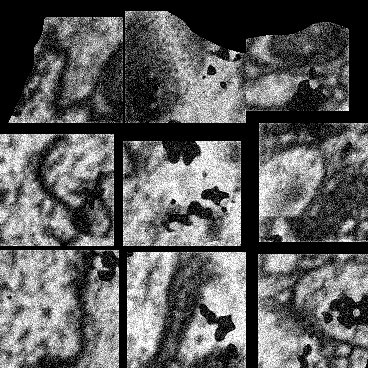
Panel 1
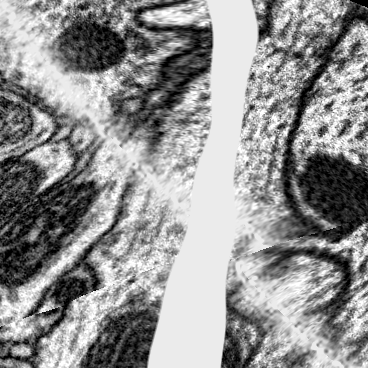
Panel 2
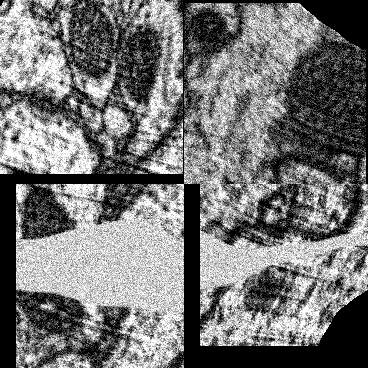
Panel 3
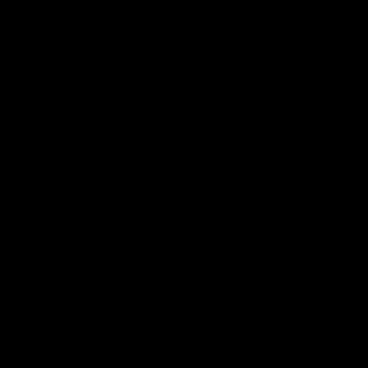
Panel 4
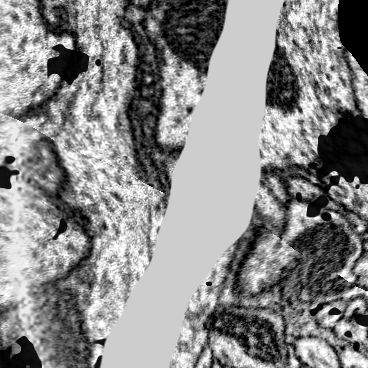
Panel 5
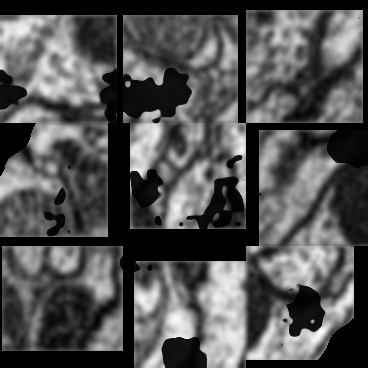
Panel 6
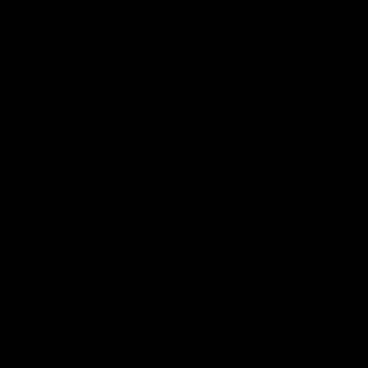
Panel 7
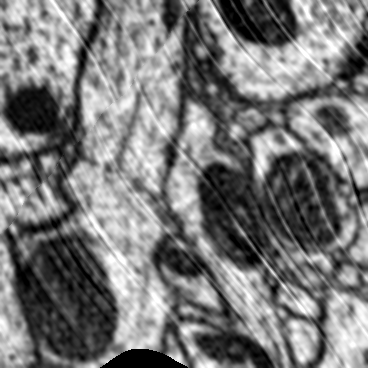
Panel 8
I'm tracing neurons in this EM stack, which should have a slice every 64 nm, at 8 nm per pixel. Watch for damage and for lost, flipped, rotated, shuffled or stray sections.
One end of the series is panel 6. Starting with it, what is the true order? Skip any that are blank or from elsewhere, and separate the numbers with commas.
6, 2, 8, 3, 1, 5

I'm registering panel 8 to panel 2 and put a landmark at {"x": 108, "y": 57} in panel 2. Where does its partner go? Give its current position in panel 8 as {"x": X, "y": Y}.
{"x": 238, "y": 14}

